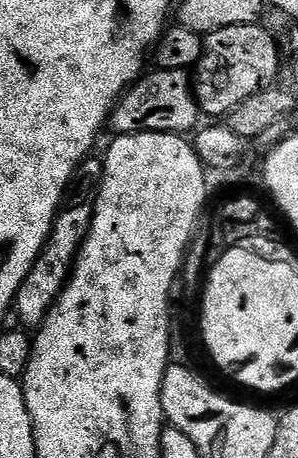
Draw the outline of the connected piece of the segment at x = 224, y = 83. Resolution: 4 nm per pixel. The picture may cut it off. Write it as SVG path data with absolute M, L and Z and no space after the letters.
M263 23L226 26L226 30L214 30L209 36L204 37L204 52L194 67L194 91L201 113L205 117L227 117L229 112L246 102L246 98L261 91L269 82L275 81L272 79L280 72L280 48L276 45L275 38L264 27Z

